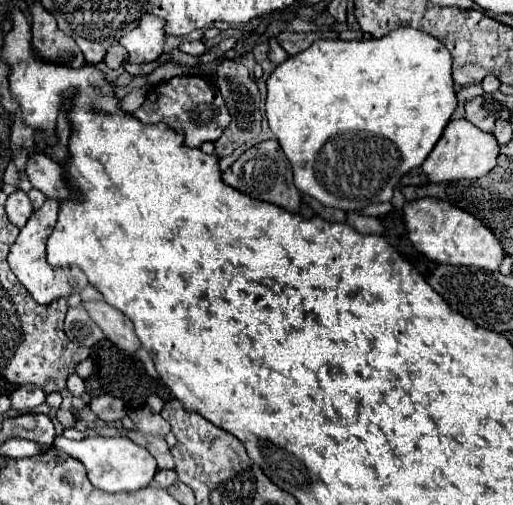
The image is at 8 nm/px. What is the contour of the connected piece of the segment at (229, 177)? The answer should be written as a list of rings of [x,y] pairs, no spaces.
[[[266,140],[260,142],[252,148],[248,148],[224,174],[222,180],[240,190],[242,194],[256,198],[256,200],[264,200],[270,204],[276,204],[288,212],[298,212],[300,210],[300,192],[294,186],[294,178],[292,178],[292,166],[288,162],[288,158],[284,156],[280,144],[276,140]]]

